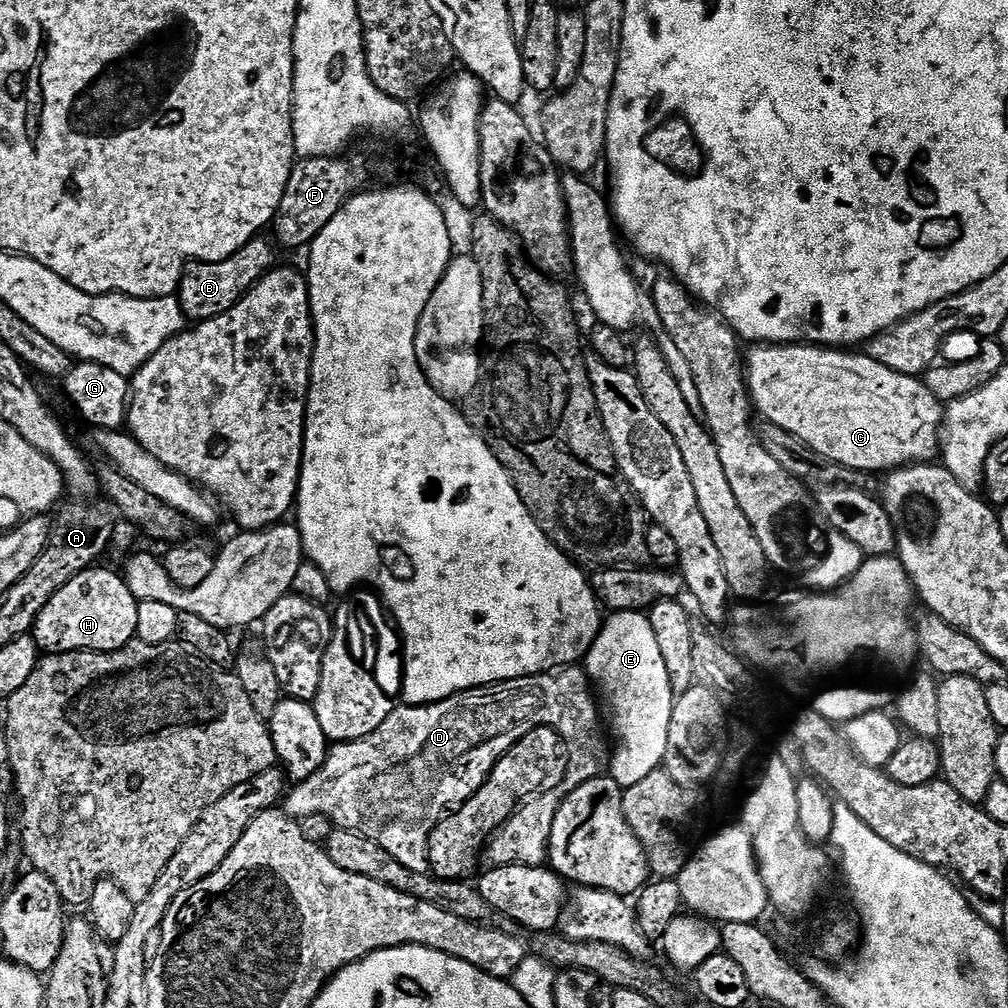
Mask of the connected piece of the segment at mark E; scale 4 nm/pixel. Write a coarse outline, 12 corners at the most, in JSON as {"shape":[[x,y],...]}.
{"shape":[[612,612],[582,667],[608,699],[610,775],[663,765],[674,697],[647,615]]}

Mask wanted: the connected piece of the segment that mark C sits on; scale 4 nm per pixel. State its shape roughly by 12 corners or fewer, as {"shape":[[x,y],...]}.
{"shape":[[746,352],[753,409],[822,458],[938,456],[942,401],[866,354]]}

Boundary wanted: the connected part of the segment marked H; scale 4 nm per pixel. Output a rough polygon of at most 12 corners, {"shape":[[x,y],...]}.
{"shape":[[119,571],[70,578],[36,616],[39,651],[113,652],[140,601]]}

